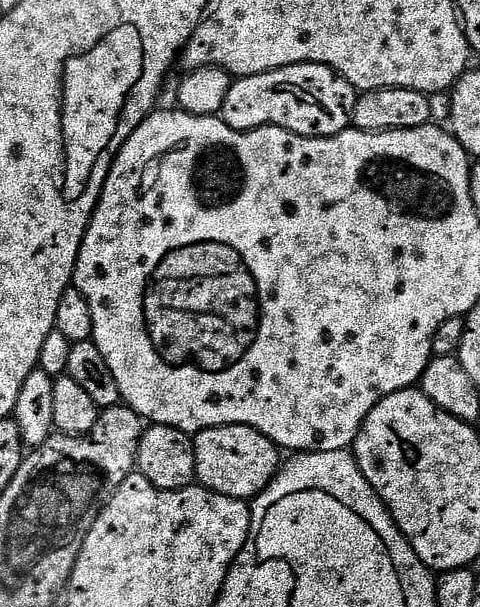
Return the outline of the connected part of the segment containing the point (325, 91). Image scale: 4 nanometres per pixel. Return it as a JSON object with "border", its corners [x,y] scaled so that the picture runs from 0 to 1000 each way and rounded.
{"border":[[[606,105],[569,119],[548,119],[535,125],[498,127],[479,142],[471,165],[456,178],[456,196],[467,199],[490,217],[527,217],[533,211],[588,211],[610,224],[640,224],[665,227],[671,224],[700,224],[719,216],[729,204],[729,165],[715,158],[683,130],[694,130],[690,112],[665,105]]]}

